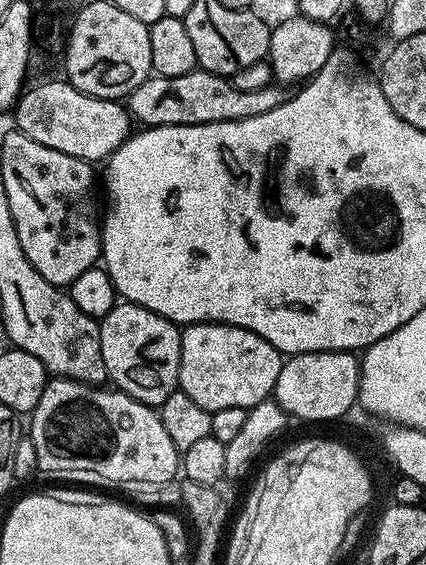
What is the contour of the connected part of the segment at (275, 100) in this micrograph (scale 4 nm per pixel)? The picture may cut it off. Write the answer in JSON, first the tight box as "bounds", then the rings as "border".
{"bounds":[126,68,289,126],"border":[[[201,68],[185,75],[161,77],[152,75],[141,83],[126,98],[127,112],[140,126],[157,125],[204,125],[205,123],[221,123],[222,121],[240,121],[253,119],[253,115],[265,115],[265,111],[273,111],[273,107],[281,107],[289,93],[282,84],[270,83],[259,90],[238,90],[226,77],[219,77]]]}

